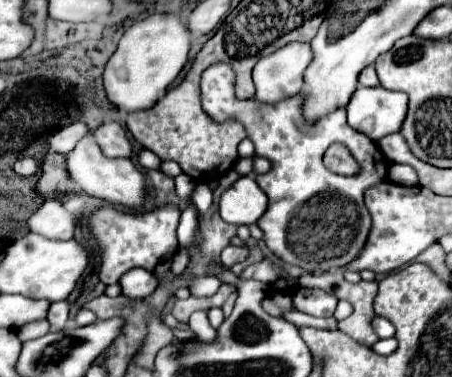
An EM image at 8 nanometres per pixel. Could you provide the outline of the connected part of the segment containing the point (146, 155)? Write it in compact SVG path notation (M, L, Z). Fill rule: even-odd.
M139 148L139 152L137 152L137 156L139 156L139 162L141 162L141 166L143 168L159 168L159 156L157 154L153 154L151 150L147 150L147 148Z

